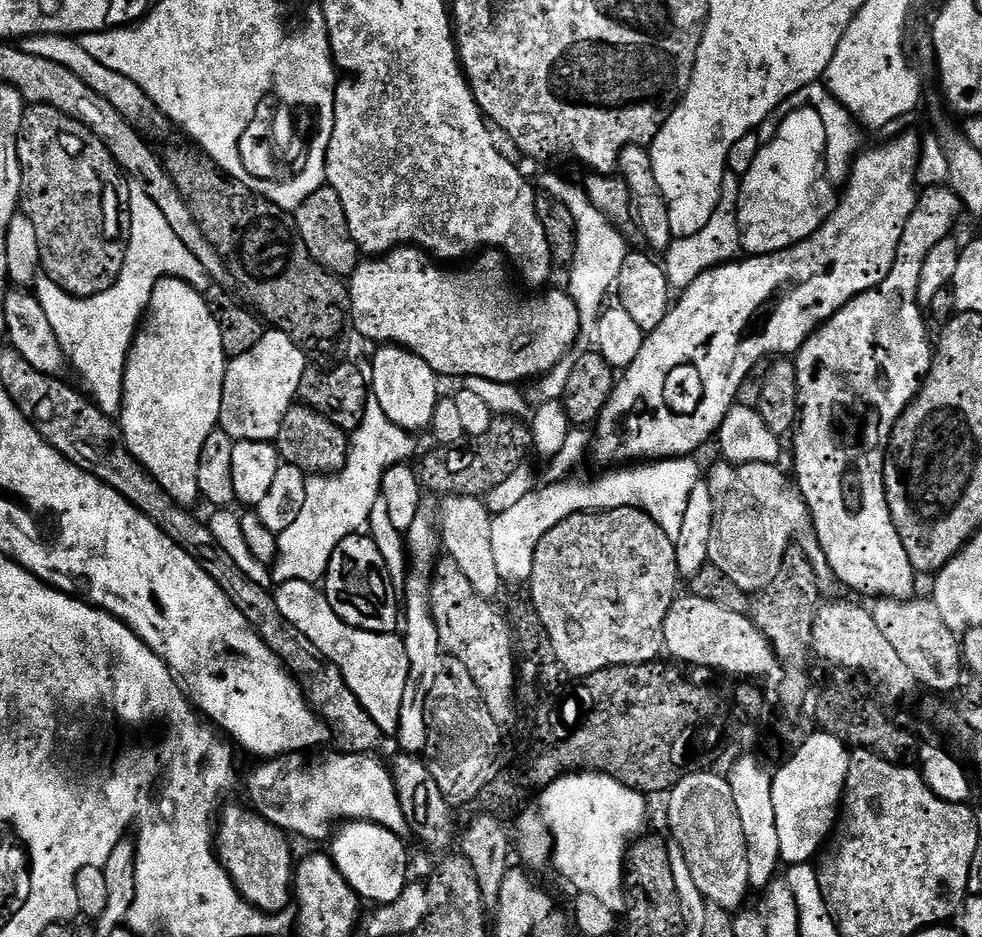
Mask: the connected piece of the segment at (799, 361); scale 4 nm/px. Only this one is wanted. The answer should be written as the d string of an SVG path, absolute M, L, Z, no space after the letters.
M951 187L923 189L916 209L902 230L896 261L888 277L877 288L855 296L845 308L838 310L838 314L812 333L794 356L800 407L791 437L792 456L796 459L794 483L808 503L810 524L814 532L816 528L815 543L826 554L833 577L871 598L911 600L917 595L918 573L892 521L884 489L884 466L892 443L892 430L920 395L934 361L934 344L928 341L928 328L924 325L926 312L918 298L922 266L930 250L953 235L952 227L960 212L962 201Z

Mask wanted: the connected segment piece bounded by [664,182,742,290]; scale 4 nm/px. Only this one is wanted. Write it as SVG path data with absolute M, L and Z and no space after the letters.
M724 183L720 191L718 206L714 210L714 214L710 214L710 222L706 222L706 226L702 226L702 230L698 230L698 234L673 239L672 244L666 250L668 260L666 259L664 264L669 289L689 288L702 273L708 272L711 268L718 268L722 264L731 264L741 255L740 227L736 213L736 203L739 201L739 191L734 190L731 183Z

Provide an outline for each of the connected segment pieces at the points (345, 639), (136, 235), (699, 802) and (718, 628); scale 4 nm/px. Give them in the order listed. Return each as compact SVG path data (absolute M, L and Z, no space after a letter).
M286 582L275 589L274 595L278 610L282 610L282 618L302 630L302 634L306 634L306 638L318 646L320 655L339 668L346 686L380 727L381 733L395 733L400 724L402 694L408 685L408 659L403 639L396 634L364 632L360 628L350 627L342 618L338 618L338 614L334 614L327 596L315 583Z
M132 182L129 183L128 192L130 194L128 205L130 206L132 237L128 239L126 262L122 266L120 276L105 292L83 298L72 296L69 292L62 291L50 277L45 275L41 275L34 285L34 294L40 299L42 310L46 310L46 318L50 318L50 326L54 326L54 334L64 348L67 363L84 379L85 386L83 385L83 387L96 407L101 408L103 412L113 418L119 417L120 407L124 405L124 371L128 365L132 344L136 341L137 331L149 309L148 303L154 286L158 286L160 280L169 278L184 280L191 288L201 290L207 289L210 284L206 270L202 270L198 258L194 258L194 254L190 254L190 250L186 250L186 246L182 246L178 234L174 234L174 230L170 230L170 222L166 222L162 210L158 210L158 206L154 206L147 187L139 182Z
M689 771L667 793L668 828L674 839L680 843L680 852L688 863L688 872L692 875L692 884L700 888L705 884L708 892L717 900L717 905L740 904L750 893L750 864L746 862L746 833L742 831L742 818L738 818L738 806L734 806L734 798L730 790L727 775L719 776L716 772Z
M691 594L681 595L670 606L664 627L664 648L673 656L673 661L744 676L740 678L766 675L774 657L772 643L760 633L755 620L745 613L726 610L726 606L718 606L718 602L706 602L706 598Z

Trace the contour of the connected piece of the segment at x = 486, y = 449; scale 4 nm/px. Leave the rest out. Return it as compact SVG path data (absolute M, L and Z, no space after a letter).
M498 416L493 419L490 430L488 430L486 434L473 437L469 444L471 444L470 451L465 454L464 462L460 463L458 468L452 468L452 458L448 454L442 455L441 458L436 452L428 455L422 464L418 466L418 475L421 485L427 491L429 489L438 494L437 496L457 495L484 498L490 490L497 488L498 484L502 484L510 475L520 469L522 465L525 465L528 452L530 454L531 431L529 427L521 421Z

